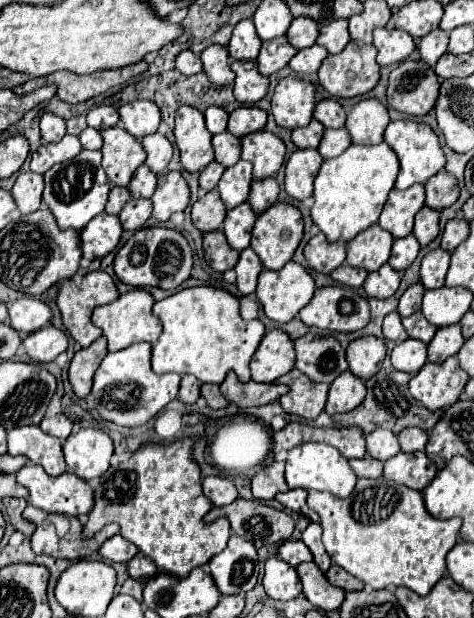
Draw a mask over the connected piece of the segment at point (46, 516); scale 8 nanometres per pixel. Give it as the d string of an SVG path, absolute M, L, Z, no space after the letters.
M32 504L26 506L24 516L36 524L36 532L32 534L32 550L36 554L46 554L46 556L54 556L54 558L66 558L66 560L82 560L86 556L94 556L100 546L112 538L114 534L120 532L118 524L106 524L98 534L94 534L92 538L82 538L82 524L78 522L77 517L69 517L65 515L52 514L34 508Z

